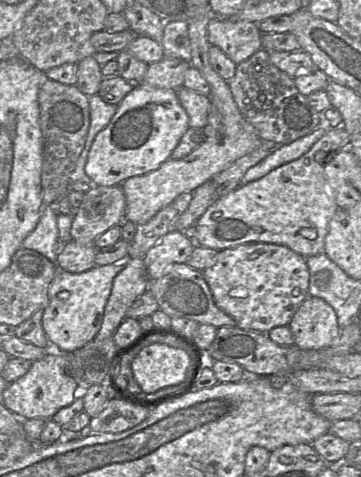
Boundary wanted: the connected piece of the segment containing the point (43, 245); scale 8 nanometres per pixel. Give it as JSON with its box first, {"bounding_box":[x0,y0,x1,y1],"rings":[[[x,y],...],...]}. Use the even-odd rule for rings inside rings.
{"bounding_box":[22,204,60,264],"rings":[[[43,204],[35,229],[24,239],[22,247],[36,250],[56,264],[60,252],[56,204]]]}

